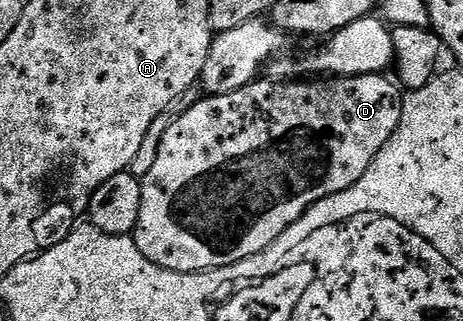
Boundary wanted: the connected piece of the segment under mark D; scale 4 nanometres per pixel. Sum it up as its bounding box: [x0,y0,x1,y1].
[131,73,403,275]

